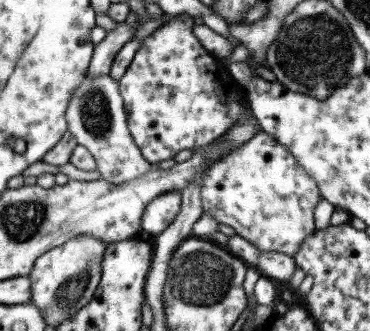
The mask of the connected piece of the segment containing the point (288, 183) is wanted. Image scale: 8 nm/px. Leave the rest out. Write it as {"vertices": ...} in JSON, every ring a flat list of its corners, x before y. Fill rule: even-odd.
{"vertices":[[256,132,246,143,212,163,200,182,200,206,202,214,212,216,216,222,230,226,235,234,255,245,258,251,274,251,294,256,305,242,306,236,314,232,312,210,321,199,316,182,296,164,285,146,278,144,269,134]]}

